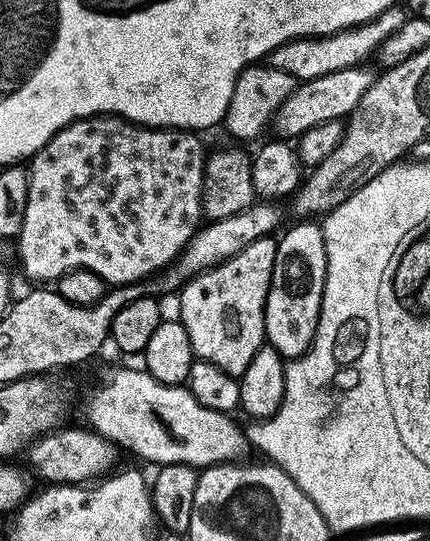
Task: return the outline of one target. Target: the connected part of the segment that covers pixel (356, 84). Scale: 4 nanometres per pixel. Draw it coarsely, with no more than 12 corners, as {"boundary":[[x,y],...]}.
{"boundary":[[364,69],[301,83],[273,133],[301,140],[349,119],[376,80]]}

